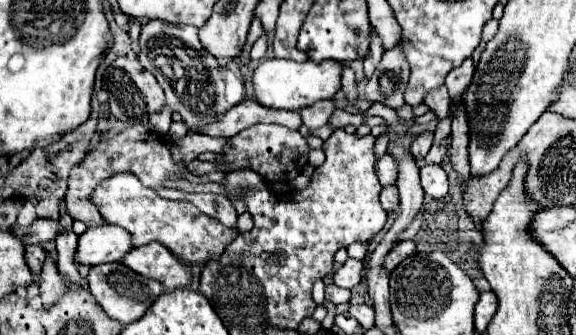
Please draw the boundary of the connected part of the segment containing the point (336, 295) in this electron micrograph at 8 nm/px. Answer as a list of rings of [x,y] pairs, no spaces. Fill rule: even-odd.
[[[334,283],[326,285],[326,299],[332,301],[334,305],[338,303],[348,303],[350,301],[350,291],[348,289],[338,289]]]

